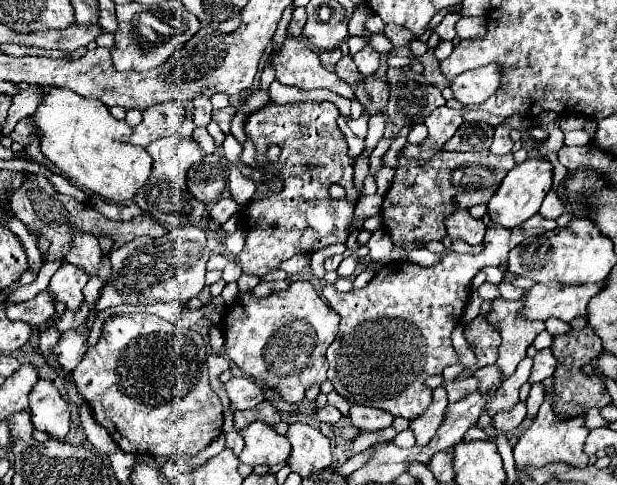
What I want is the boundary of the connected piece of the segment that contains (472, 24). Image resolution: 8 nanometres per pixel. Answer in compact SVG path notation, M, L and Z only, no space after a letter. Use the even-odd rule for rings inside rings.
M480 16L480 18L462 18L456 24L456 32L458 32L458 38L462 38L462 40L484 38L484 34L486 34L486 18L484 16Z

